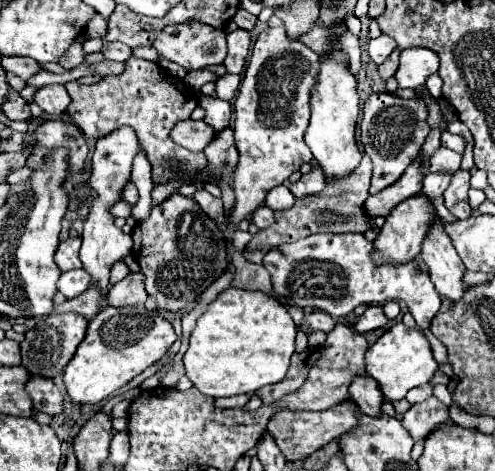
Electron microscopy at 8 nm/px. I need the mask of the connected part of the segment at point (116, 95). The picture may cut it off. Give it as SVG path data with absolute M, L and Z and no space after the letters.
M131 56L125 62L121 74L103 76L91 86L79 86L77 82L67 82L67 92L71 96L71 106L67 108L67 118L77 124L85 138L99 140L121 126L131 126L137 132L139 144L147 152L147 160L153 168L153 182L169 182L175 176L191 174L207 166L203 152L189 152L175 144L169 138L171 128L191 116L193 108L199 104L197 92L185 86L183 80L177 80L165 72L159 64Z

